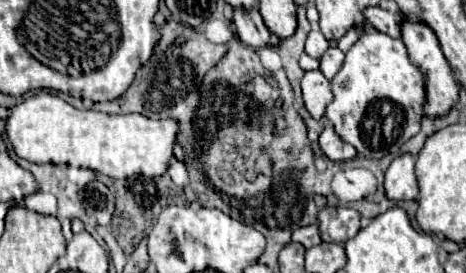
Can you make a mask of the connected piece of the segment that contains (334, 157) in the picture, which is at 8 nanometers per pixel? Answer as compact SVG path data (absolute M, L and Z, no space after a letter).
M327 125L327 127L325 127L325 131L323 131L321 137L319 137L319 145L321 145L321 151L323 151L331 161L347 161L347 159L353 159L353 157L357 155L355 147L353 147L351 143L343 141L343 139L335 133L333 125Z

